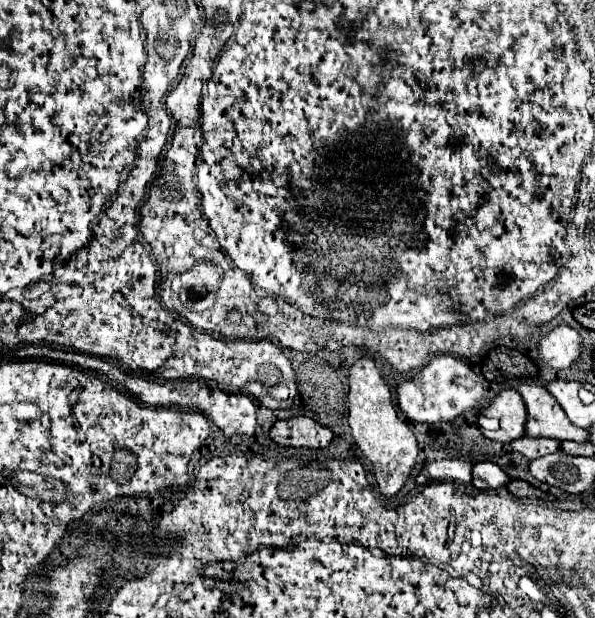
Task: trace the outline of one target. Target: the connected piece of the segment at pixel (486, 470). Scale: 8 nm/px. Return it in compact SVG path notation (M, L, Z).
M477 463L473 467L473 485L477 489L499 489L507 487L511 477L495 463Z

